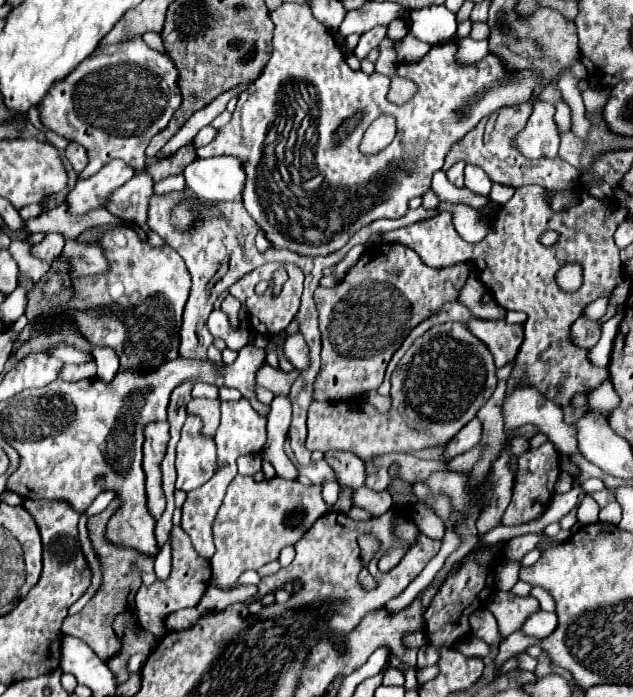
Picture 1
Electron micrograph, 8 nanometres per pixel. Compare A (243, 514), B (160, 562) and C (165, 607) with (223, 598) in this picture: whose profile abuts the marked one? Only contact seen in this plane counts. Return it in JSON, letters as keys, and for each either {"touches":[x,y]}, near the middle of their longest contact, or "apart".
{"A":{"touches":[227,589]},"B":"apart","C":{"touches":[202,595]}}

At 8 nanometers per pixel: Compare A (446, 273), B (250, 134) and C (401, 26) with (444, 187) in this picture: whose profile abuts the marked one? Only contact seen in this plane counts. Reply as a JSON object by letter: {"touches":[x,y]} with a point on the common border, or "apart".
{"A":"apart","B":{"touches":[432,177]},"C":"apart"}

